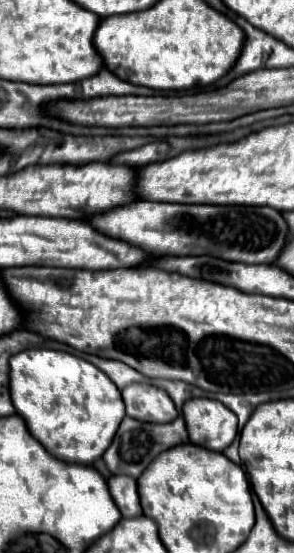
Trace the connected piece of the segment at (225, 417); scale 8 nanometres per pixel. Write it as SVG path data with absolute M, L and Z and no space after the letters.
M191 398L183 404L189 442L223 452L237 436L237 416L221 402Z

